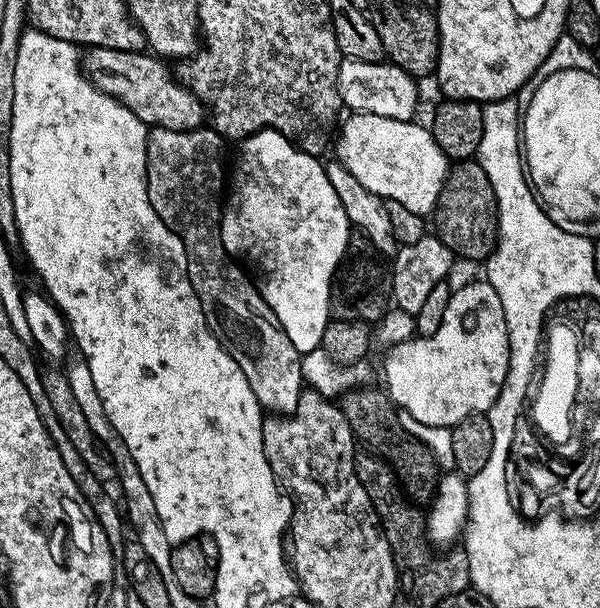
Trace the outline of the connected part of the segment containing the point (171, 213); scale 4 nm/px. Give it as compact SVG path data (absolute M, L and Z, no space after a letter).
M208 125L195 127L193 131L179 131L165 127L151 128L148 132L146 149L150 205L154 205L154 213L158 213L160 220L176 234L186 249L188 276L194 285L194 293L198 293L206 325L214 333L220 346L226 349L226 353L230 353L230 357L238 361L238 369L246 373L246 381L250 381L250 389L254 389L254 397L258 397L261 408L265 412L287 417L298 405L300 393L306 387L300 364L301 355L298 349L294 349L294 345L290 345L290 337L286 337L278 317L274 317L270 305L266 305L266 301L260 296L259 286L249 278L245 268L233 256L226 253L222 245L220 236L222 203L216 198L219 195L221 198L226 187L224 146L226 146L224 136L219 135Z

